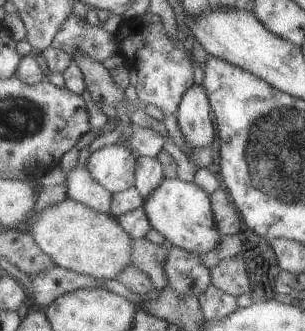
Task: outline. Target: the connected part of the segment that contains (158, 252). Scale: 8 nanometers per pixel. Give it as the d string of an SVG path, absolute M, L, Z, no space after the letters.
M135 238L133 243L133 265L144 270L156 284L158 291L170 285L166 264L171 243L152 243L146 238Z

